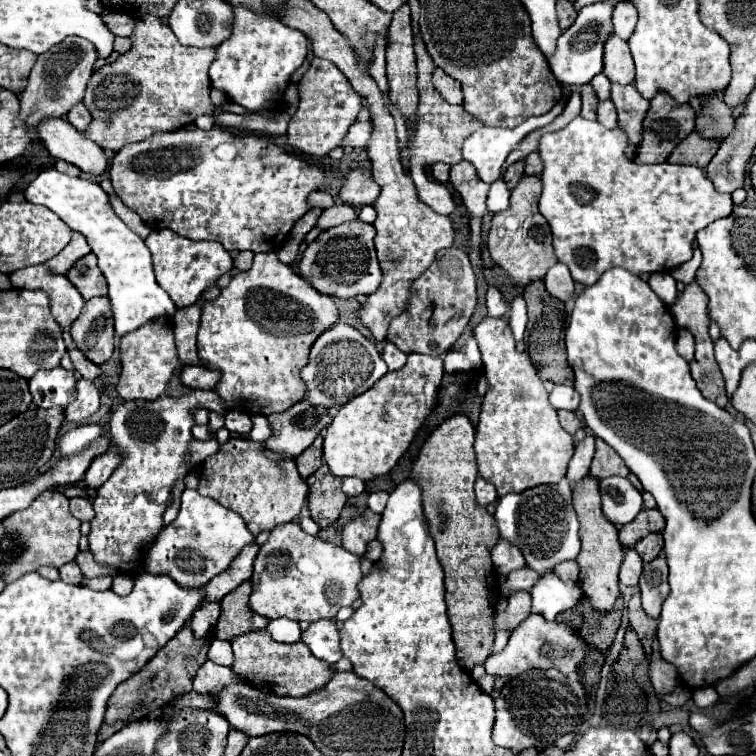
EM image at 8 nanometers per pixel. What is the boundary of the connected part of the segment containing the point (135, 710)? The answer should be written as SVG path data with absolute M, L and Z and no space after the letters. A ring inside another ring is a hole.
M188 625L182 627L180 633L176 637L172 637L156 653L156 657L142 667L142 671L138 671L136 675L132 675L128 681L120 683L114 689L114 695L108 699L104 723L98 731L98 743L106 741L112 733L122 729L124 725L128 725L132 721L138 721L138 719L144 719L154 709L164 707L176 695L190 693L192 691L192 679L194 679L196 671L200 669L200 665L206 661L208 647L210 647L210 643L206 639L196 639Z

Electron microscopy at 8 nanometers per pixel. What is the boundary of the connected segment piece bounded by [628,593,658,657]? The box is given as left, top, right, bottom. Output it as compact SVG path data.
M636 593L630 599L630 607L628 607L628 615L630 615L630 627L636 631L646 655L652 655L652 643L656 637L656 629L658 629L658 621L644 615L644 609L640 607L640 595Z

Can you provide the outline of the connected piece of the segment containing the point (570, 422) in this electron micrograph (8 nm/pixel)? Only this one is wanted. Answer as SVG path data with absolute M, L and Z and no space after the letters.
M558 411L558 417L560 417L560 425L562 425L570 435L574 435L574 433L582 427L582 421L576 417L574 411Z

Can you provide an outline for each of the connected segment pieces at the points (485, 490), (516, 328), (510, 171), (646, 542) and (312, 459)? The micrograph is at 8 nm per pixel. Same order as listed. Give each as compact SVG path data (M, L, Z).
M482 477L476 479L474 493L476 493L476 501L478 501L482 507L486 507L486 505L490 505L490 503L494 503L494 501L498 499L496 489L492 487L492 483L488 483L488 481L482 479Z
M516 297L512 301L512 309L510 309L510 323L512 323L512 333L516 341L522 341L524 329L526 329L526 303L522 297Z
M524 159L516 161L514 165L510 165L510 167L504 171L504 179L506 179L506 183L508 183L510 189L516 187L516 183L522 179L522 175L524 175Z
M652 533L652 535L646 535L640 543L636 543L634 549L640 553L640 557L642 557L644 563L650 563L652 559L656 559L660 555L662 545L664 545L662 533Z
M316 437L312 447L308 447L296 457L296 465L304 479L308 479L322 465L322 437Z

